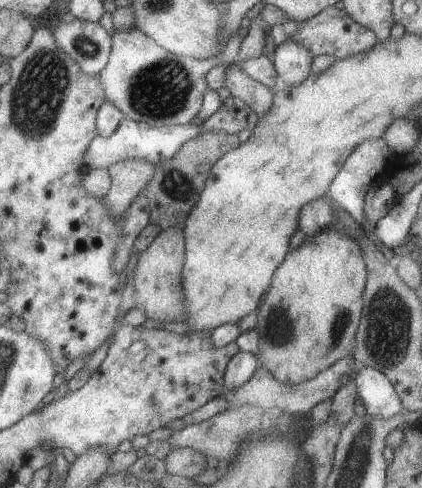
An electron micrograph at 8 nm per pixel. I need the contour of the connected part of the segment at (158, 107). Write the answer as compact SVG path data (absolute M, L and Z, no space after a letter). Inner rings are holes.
M135 28L113 31L110 41L107 64L98 74L104 97L121 111L124 118L159 127L188 125L198 115L203 95L208 91L205 73L219 63L229 61L239 64L237 54L242 39L238 28L233 31L220 53L203 60L168 53Z

